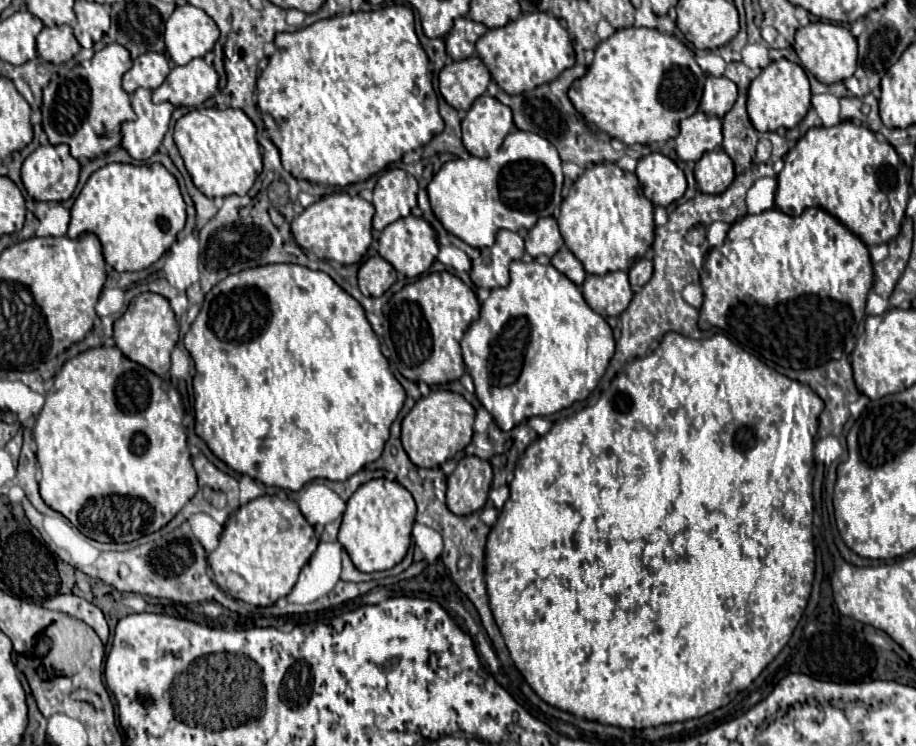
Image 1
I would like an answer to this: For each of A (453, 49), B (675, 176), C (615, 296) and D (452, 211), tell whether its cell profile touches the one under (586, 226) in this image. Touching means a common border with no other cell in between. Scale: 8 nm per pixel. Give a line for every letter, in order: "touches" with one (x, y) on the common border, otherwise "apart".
A: apart
B: touches (642, 191)
C: touches (607, 272)
D: touches (560, 205)

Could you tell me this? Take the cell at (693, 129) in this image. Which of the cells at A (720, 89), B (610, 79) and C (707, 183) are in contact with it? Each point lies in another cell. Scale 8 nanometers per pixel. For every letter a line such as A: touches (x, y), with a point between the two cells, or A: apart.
A: touches (710, 114)
B: touches (681, 120)
C: touches (706, 153)

